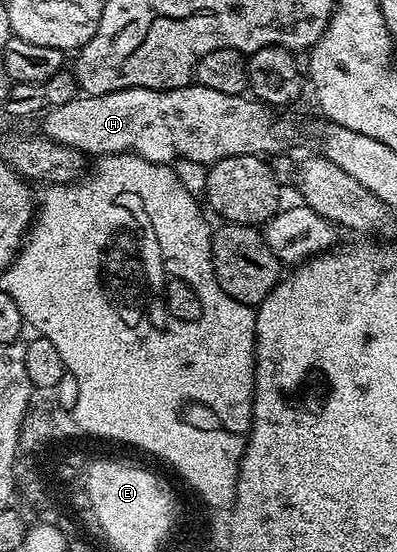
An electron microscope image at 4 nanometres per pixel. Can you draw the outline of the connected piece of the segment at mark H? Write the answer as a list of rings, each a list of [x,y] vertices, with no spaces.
[[[191,82],[185,88],[173,88],[157,92],[154,88],[129,88],[99,96],[79,95],[78,99],[59,108],[50,108],[41,117],[41,135],[55,140],[65,148],[75,148],[91,157],[110,156],[113,152],[133,152],[148,162],[173,165],[174,161],[191,160],[204,165],[233,156],[269,157],[276,152],[294,150],[300,138],[297,126],[284,116],[277,116],[273,107],[261,100],[243,94],[220,94],[220,90],[208,90],[203,84]]]

